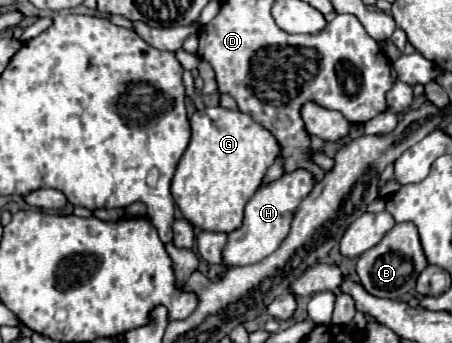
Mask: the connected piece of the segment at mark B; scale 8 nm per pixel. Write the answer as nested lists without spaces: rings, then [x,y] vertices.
[[[401,222],[395,224],[377,246],[369,248],[365,254],[359,256],[357,274],[369,294],[389,300],[403,300],[415,288],[415,280],[425,270],[425,266],[427,258],[419,242],[417,228],[411,222]]]

